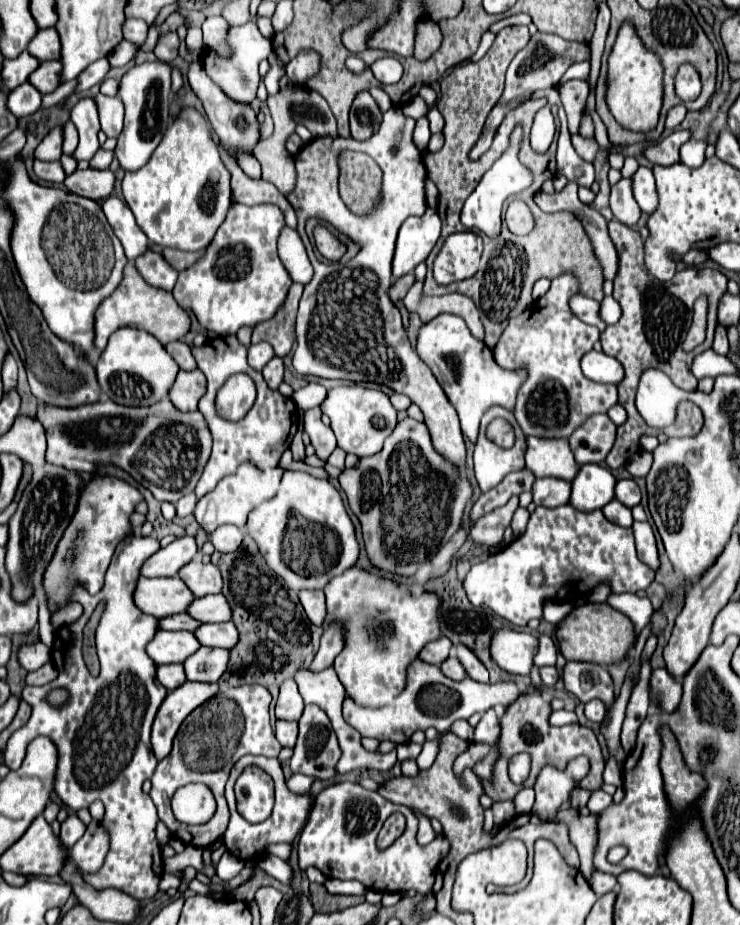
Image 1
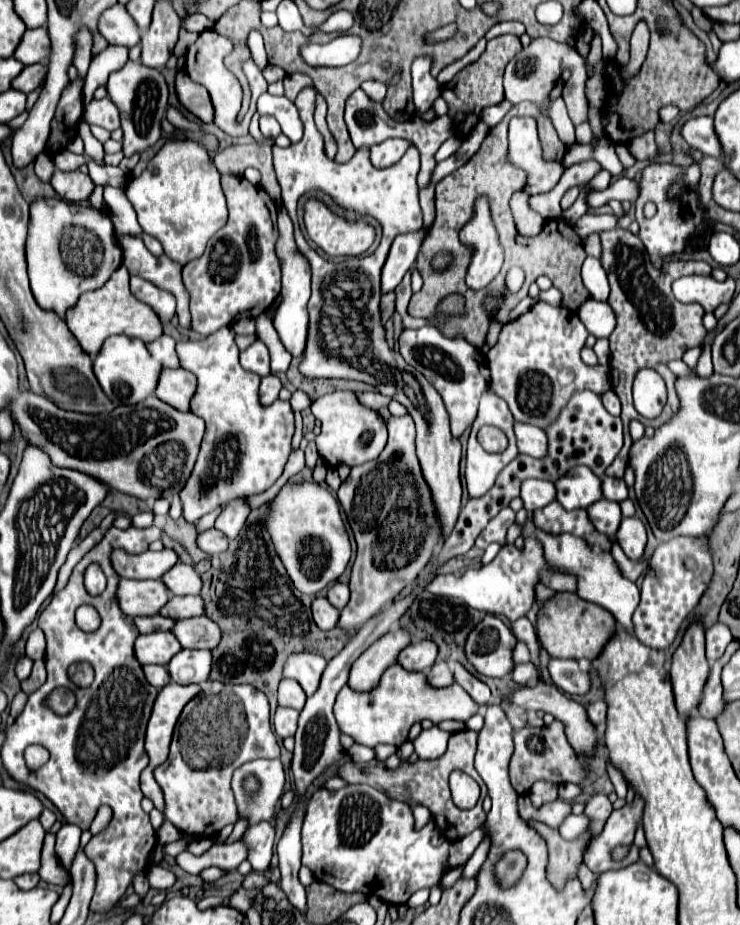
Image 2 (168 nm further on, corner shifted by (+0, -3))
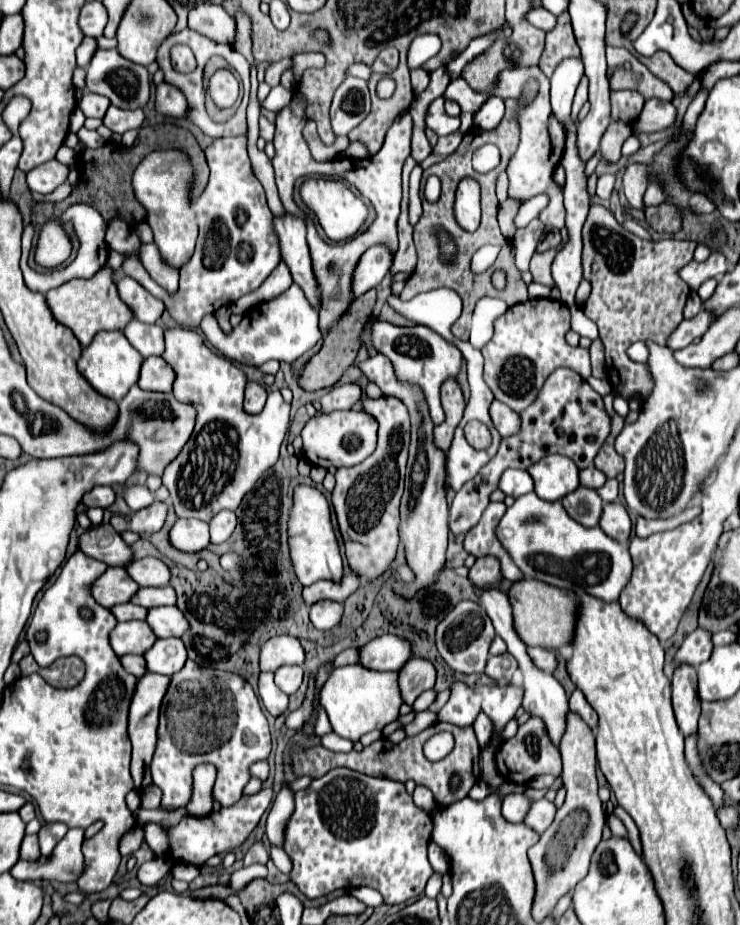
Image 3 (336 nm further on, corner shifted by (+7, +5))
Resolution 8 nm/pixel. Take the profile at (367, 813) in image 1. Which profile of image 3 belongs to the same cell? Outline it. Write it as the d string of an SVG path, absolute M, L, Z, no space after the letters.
M344 767L332 769L314 779L306 789L294 793L294 813L284 829L282 847L292 859L288 877L308 899L328 895L334 889L354 889L362 885L380 891L388 905L418 899L424 895L426 881L432 877L432 867L428 863L432 827L432 817L414 805L404 783L386 777L370 777Z

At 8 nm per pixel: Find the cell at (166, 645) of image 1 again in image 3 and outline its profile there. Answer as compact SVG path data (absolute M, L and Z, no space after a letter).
M144 621L118 623L110 631L110 643L118 657L128 653L144 655L144 651L148 651L154 645L154 641L156 641L156 635Z

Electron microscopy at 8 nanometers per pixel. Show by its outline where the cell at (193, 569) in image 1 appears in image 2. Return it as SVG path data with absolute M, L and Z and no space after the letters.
M177 563L163 575L163 583L167 585L169 593L173 595L199 595L201 591L201 575L195 571L193 565Z

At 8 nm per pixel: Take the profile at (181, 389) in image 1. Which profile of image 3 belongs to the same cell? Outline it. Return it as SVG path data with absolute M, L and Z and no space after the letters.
M148 357L142 361L138 387L144 391L170 393L174 383L174 371L162 357Z

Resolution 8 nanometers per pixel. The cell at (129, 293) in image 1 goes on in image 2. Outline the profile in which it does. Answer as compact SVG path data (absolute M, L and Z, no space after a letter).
M119 267L111 279L97 291L89 291L79 297L79 303L67 313L67 327L79 341L85 353L95 357L103 345L103 341L111 335L129 335L139 337L145 343L151 343L163 335L163 321L147 307L143 301L135 299L129 291L129 271L127 267Z

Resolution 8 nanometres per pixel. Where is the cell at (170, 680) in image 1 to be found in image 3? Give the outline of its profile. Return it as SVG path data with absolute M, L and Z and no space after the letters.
M124 655L124 657L120 657L120 663L134 677L142 677L146 673L146 661L142 655Z

